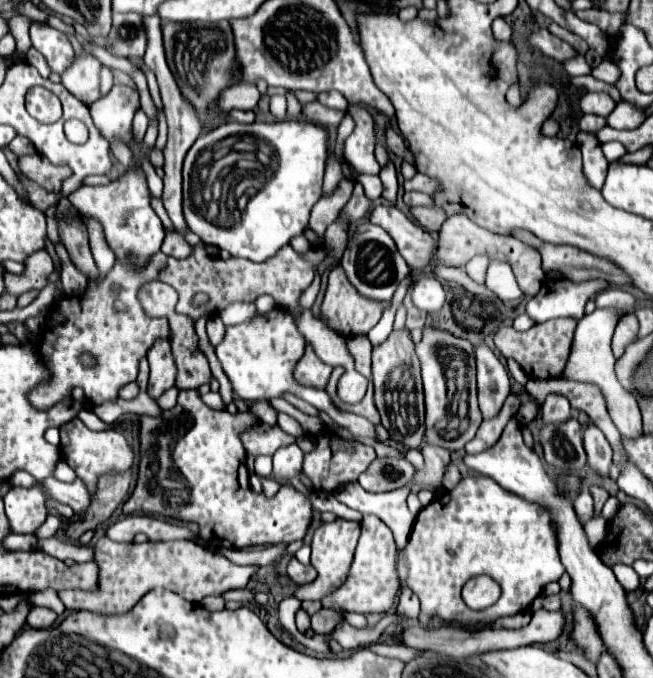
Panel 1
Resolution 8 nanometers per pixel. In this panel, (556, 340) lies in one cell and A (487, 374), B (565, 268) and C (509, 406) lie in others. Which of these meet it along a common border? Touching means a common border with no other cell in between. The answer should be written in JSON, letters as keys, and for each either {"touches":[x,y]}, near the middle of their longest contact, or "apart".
{"A":{"touches":[497,353]},"B":"apart","C":"apart"}

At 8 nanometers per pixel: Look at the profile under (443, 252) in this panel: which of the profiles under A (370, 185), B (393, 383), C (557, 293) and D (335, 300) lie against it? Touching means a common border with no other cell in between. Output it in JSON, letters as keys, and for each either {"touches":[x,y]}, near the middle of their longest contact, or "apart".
{"A":"apart","B":"apart","C":{"touches":[538,291]},"D":"apart"}

